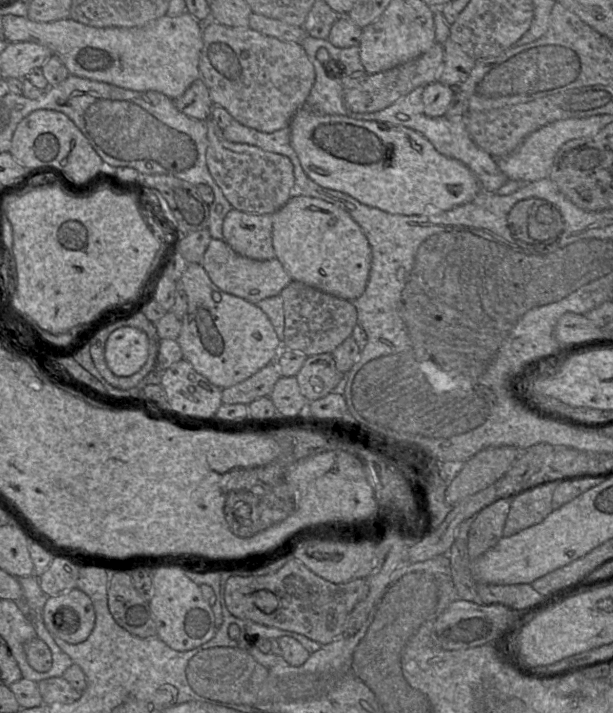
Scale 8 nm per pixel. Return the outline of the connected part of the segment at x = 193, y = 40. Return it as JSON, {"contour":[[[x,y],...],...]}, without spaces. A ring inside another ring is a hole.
{"contour":[[[189,12],[177,17],[164,15],[145,26],[124,28],[96,28],[70,18],[53,22],[36,22],[27,17],[4,15],[2,18],[4,39],[9,42],[33,42],[49,48],[66,66],[69,73],[78,77],[105,82],[134,91],[157,91],[172,100],[179,98],[200,78],[199,60],[203,48],[201,22]]]}

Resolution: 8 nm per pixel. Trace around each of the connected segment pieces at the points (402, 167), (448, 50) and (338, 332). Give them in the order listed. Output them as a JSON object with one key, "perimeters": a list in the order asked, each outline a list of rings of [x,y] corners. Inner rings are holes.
{"perimeters":[[[[305,106],[294,115],[289,128],[291,145],[311,180],[390,214],[421,216],[447,211],[472,202],[481,192],[479,181],[467,166],[440,154],[423,135],[412,129],[348,116],[317,115]]],[[[450,37],[443,45],[443,67],[437,82],[455,88],[467,79],[476,60],[465,53]]],[[[292,281],[281,291],[284,303],[285,329],[283,347],[305,356],[332,353],[358,324],[353,301],[337,298],[302,282]]]]}

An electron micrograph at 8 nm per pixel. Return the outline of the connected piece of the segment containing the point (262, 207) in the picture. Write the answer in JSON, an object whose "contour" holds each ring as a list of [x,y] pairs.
{"contour":[[[206,123],[206,126],[209,172],[234,209],[258,215],[274,214],[288,202],[295,182],[294,167],[288,157],[256,146],[229,142],[217,123]]]}

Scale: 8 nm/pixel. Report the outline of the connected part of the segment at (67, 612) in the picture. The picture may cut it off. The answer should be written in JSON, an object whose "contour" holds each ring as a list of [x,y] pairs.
{"contour":[[[73,588],[57,596],[48,596],[42,609],[42,618],[52,637],[59,637],[69,644],[84,642],[95,626],[95,611],[90,598],[81,590]]]}

